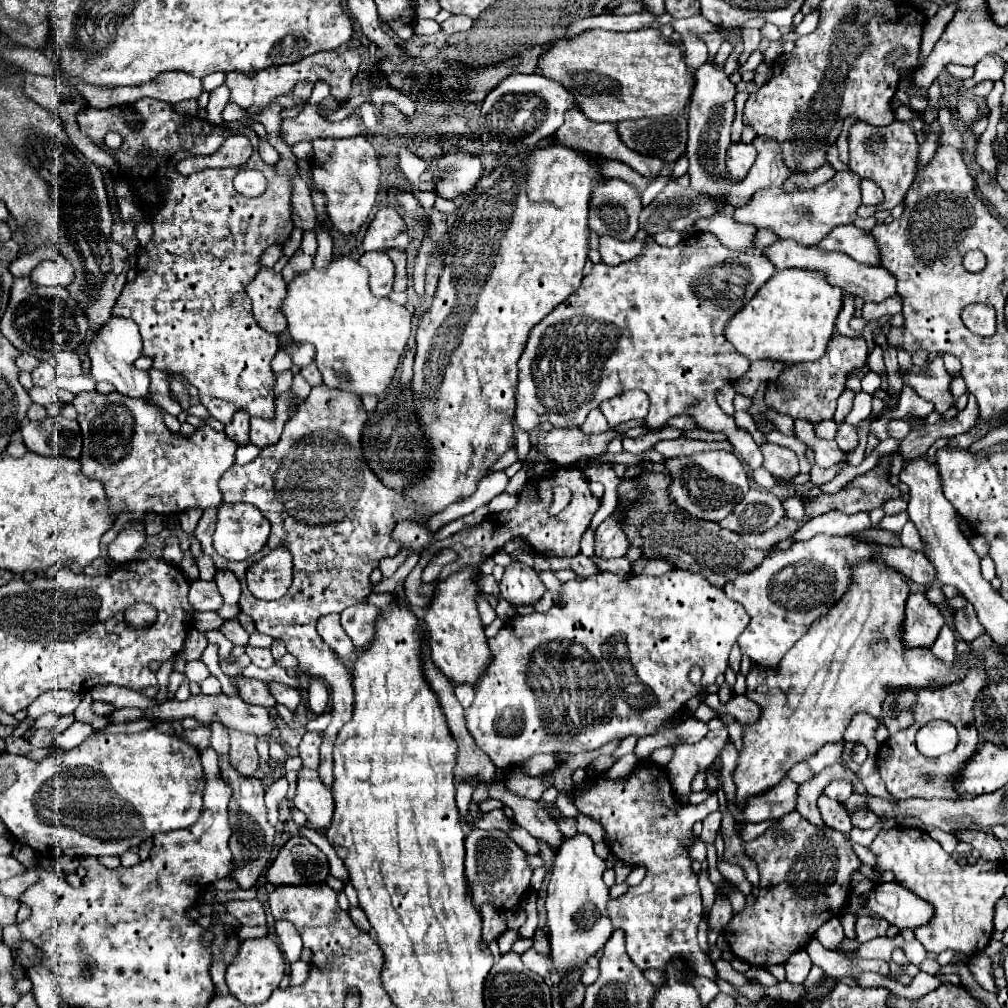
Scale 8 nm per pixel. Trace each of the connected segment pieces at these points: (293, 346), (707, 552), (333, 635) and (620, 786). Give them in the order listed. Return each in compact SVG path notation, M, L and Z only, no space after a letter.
M290 343L290 345L284 345L284 351L290 353L290 359L294 361L296 367L306 367L314 361L314 347L304 347L302 343Z
M648 473L648 475L644 475L644 481L650 487L648 489L650 495L638 499L634 503L634 507L630 507L626 511L626 517L624 517L624 531L628 533L630 543L640 547L646 557L656 557L656 559L666 557L666 559L674 561L674 565L678 569L688 569L692 573L704 575L716 587L724 587L724 583L728 583L736 575L756 569L774 543L790 537L802 525L798 521L784 517L774 529L770 529L762 535L730 533L730 531L722 529L718 523L702 521L702 519L686 515L672 501L668 501L666 475Z
M324 615L318 619L318 633L324 639L324 643L338 655L346 657L354 651L352 641L340 627L340 615Z
M652 763L638 765L620 781L598 779L586 793L574 799L580 813L600 821L606 829L608 849L626 865L644 865L648 869L644 881L632 887L620 899L610 899L608 915L614 929L626 933L626 951L634 965L642 971L666 971L672 959L682 959L694 975L718 979L714 963L698 945L698 925L702 915L702 899L698 875L690 869L688 843L692 825L712 811L720 809L716 792L698 805L680 807L674 791L660 767Z

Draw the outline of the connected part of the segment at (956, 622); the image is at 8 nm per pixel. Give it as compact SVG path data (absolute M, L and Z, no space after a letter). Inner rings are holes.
M966 605L960 611L952 613L952 627L956 629L960 639L964 639L964 641L972 641L974 637L978 637L984 631L976 619L972 605Z

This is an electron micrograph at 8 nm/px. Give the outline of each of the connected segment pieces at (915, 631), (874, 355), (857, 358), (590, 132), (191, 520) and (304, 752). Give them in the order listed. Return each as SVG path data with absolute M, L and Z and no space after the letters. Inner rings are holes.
M912 593L906 601L902 645L906 645L906 649L930 647L936 641L942 625L944 617L940 609L930 603L924 593Z
M876 345L874 350L868 355L867 365L873 372L886 373L886 367L883 359L883 350L879 345Z
M836 333L822 359L802 363L802 365L790 365L776 381L768 383L766 405L770 405L778 413L788 415L793 419L806 419L813 424L828 421L834 417L836 401L844 391L844 383L850 371L858 367L864 367L864 341L848 339ZM860 345L862 345L862 355L860 355Z
M572 107L572 109L566 111L564 123L562 123L562 127L554 133L554 139L556 139L556 143L580 145L580 147L586 149L586 151L602 153L606 159L620 159L622 163L630 165L632 169L636 169L636 171L642 173L642 175L656 175L656 173L660 171L660 167L664 165L662 159L658 159L658 157L640 155L640 153L634 153L632 149L628 149L626 145L622 145L622 139L618 137L618 131L616 131L616 125L614 125L614 123L592 123L590 119L582 117L582 113L580 113L578 107Z
M198 508L189 509L181 512L178 515L178 518L180 520L182 530L189 535L193 534L198 524L198 521L201 518L201 515L202 515L202 510Z
M306 731L300 741L300 759L302 767L306 769L318 769L318 749L322 743L322 731Z

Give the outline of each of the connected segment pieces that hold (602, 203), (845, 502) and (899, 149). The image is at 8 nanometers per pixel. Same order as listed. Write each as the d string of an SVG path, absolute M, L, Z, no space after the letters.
M608 179L604 185L598 185L592 193L592 201L590 201L590 229L602 237L602 235L610 235L614 239L622 239L622 241L632 241L640 229L638 225L638 217L642 211L642 199L640 193L628 185L626 181L620 179Z
M876 465L868 473L856 477L834 495L822 495L816 501L804 505L806 515L812 519L830 509L842 513L860 513L882 507L888 499L902 497L902 491L890 483L890 465Z
M856 121L850 127L848 145L850 145L848 167L856 175L864 179L872 179L884 191L884 201L878 207L890 211L898 203L902 203L906 191L914 181L916 159L918 159L918 139L912 127L904 121L894 121L888 127L874 127L874 125Z

